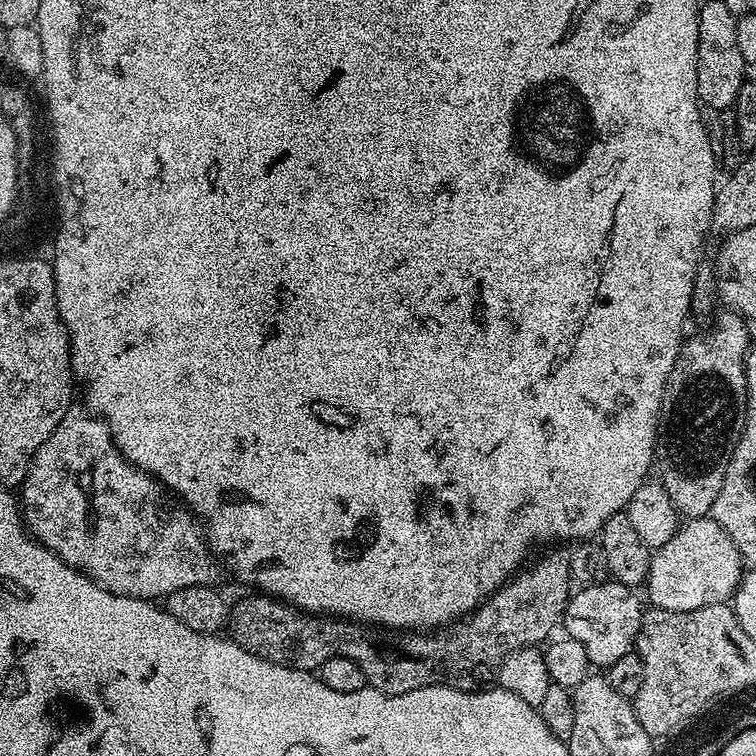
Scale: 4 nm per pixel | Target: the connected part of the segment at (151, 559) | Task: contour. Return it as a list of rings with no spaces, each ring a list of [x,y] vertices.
[[[87,407],[69,408],[62,422],[58,422],[58,430],[54,430],[54,434],[50,434],[50,438],[46,438],[44,445],[32,455],[32,464],[22,485],[23,492],[22,515],[33,540],[46,545],[70,567],[77,568],[95,584],[114,594],[160,602],[174,594],[174,590],[213,583],[217,557],[191,508],[155,476],[128,461],[116,449],[107,424]]]

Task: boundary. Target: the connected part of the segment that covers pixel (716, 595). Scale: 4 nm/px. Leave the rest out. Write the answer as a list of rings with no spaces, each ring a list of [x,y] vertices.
[[[692,518],[685,526],[677,527],[674,538],[652,553],[652,565],[648,571],[647,603],[667,612],[698,610],[711,604],[728,604],[736,595],[740,577],[746,571],[745,561],[734,542],[711,518]]]

